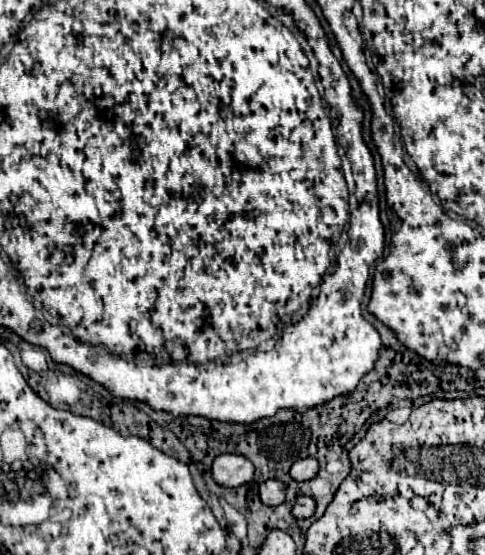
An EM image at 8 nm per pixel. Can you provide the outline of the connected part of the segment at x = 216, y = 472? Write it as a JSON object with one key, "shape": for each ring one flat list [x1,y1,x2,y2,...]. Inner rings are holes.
{"shape":[[223,453,223,455,215,457,215,461,213,461,213,477,219,485,239,487,239,485,249,483,253,479,253,475,255,475,255,467,243,455]]}

